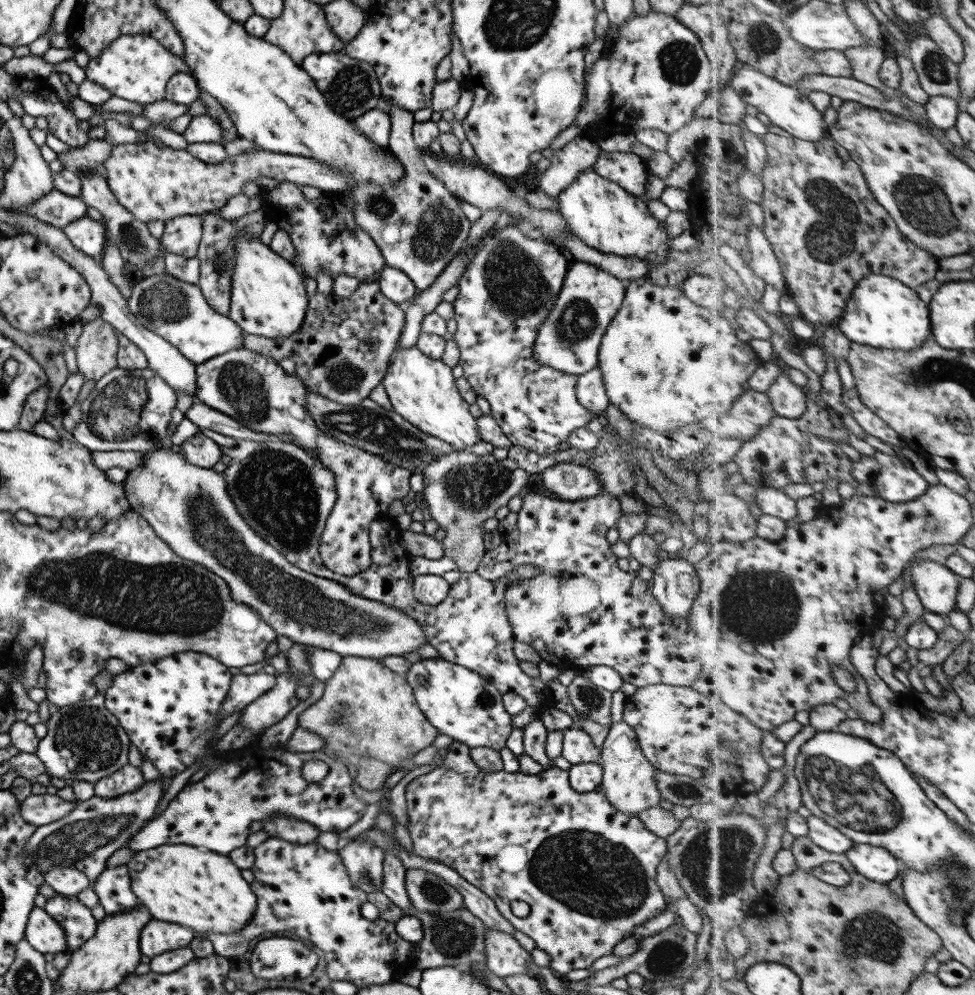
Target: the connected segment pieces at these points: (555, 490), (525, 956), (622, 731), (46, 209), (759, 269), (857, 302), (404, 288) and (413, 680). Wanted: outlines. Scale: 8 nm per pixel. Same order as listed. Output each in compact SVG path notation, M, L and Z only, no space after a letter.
M556 463L543 470L542 484L558 500L576 500L592 498L604 494L604 488L597 480L597 474L583 465L574 463Z
M486 928L484 934L486 966L496 976L506 977L514 974L532 975L528 970L531 953L516 941L514 935Z
M611 724L601 747L600 763L604 770L601 793L617 810L629 816L637 816L648 807L658 805L661 798L654 779L656 767L644 757L636 733L628 724Z
M52 189L33 204L23 208L10 208L9 212L33 217L42 223L62 229L70 222L86 216L87 208L88 206L80 197L70 197L59 190Z
M754 226L749 236L752 257L750 266L765 284L774 286L783 295L789 294L788 278L784 275L779 256L774 251L764 228Z
M870 274L859 283L837 324L853 342L892 350L921 348L933 339L934 331L931 306L924 302L919 291L884 274Z
M385 267L378 275L378 282L382 294L397 305L409 301L416 294L417 288L404 272Z
M440 658L422 659L422 661L412 663L408 667L408 672L404 675L404 678L412 688L420 711L426 716L428 722L439 730L439 734L445 734L454 741L462 742L470 749L488 746L493 750L502 751L505 748L506 741L513 730L513 717L508 715L508 712L504 709L503 695L486 679L481 678L465 666Z

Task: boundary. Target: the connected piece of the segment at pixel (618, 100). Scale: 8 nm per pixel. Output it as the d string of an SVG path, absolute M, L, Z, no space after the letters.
M655 11L644 17L632 12L626 26L618 31L618 40L606 46L586 76L586 102L574 122L581 129L579 136L598 144L607 134L634 133L640 129L656 129L671 135L693 123L696 110L709 97L710 90L724 88L722 82L720 86L710 82L716 66L706 56L701 40L678 19Z

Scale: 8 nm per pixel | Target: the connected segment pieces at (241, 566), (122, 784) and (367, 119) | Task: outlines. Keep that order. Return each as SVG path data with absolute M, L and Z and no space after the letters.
M158 447L144 452L142 463L124 482L124 494L129 508L140 513L176 555L201 564L226 581L231 597L242 605L248 605L259 613L277 635L288 637L294 643L332 650L344 656L383 659L418 650L426 643L426 634L420 624L398 608L390 608L382 602L352 594L346 586L334 580L320 578L304 572L286 560L275 546L268 544L248 526L232 502L222 473L214 469L200 468L184 460L184 456L170 449Z
M130 765L122 766L94 783L94 795L102 798L112 798L124 793L138 791L144 785L144 775L140 767Z
M375 107L368 112L364 112L353 120L356 128L360 130L362 136L366 136L368 140L372 140L378 146L389 146L389 138L391 131L391 117L389 113L382 108Z

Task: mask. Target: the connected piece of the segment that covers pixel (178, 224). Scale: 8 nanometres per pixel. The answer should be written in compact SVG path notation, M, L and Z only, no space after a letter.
M183 215L165 222L161 246L166 252L183 258L195 258L202 237L203 218L198 215Z

